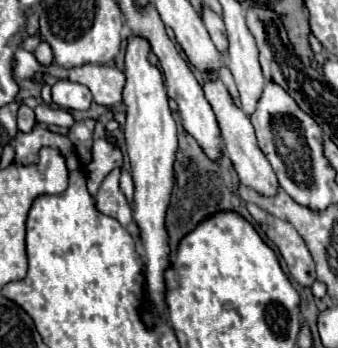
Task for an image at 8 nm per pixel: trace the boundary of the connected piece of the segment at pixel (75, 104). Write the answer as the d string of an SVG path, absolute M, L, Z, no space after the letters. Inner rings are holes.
M60 79L52 87L52 101L64 111L86 111L92 105L92 93L88 87L70 79Z

